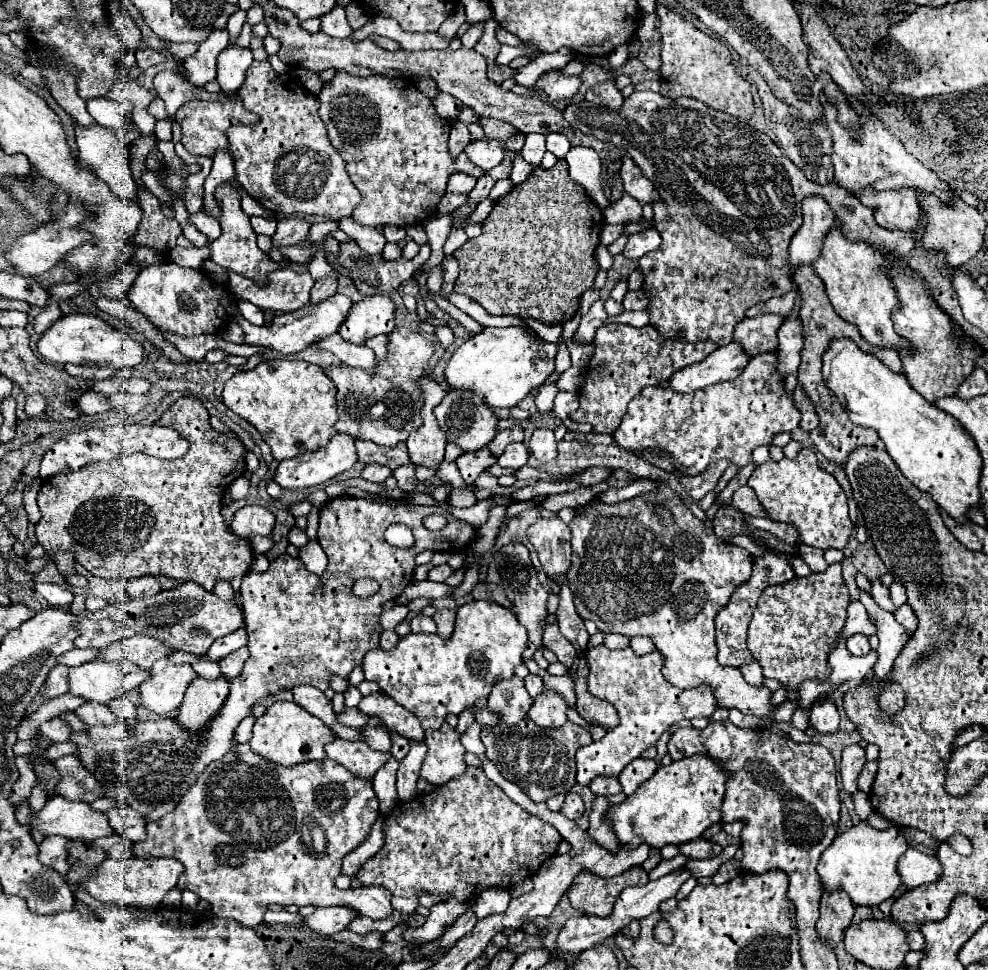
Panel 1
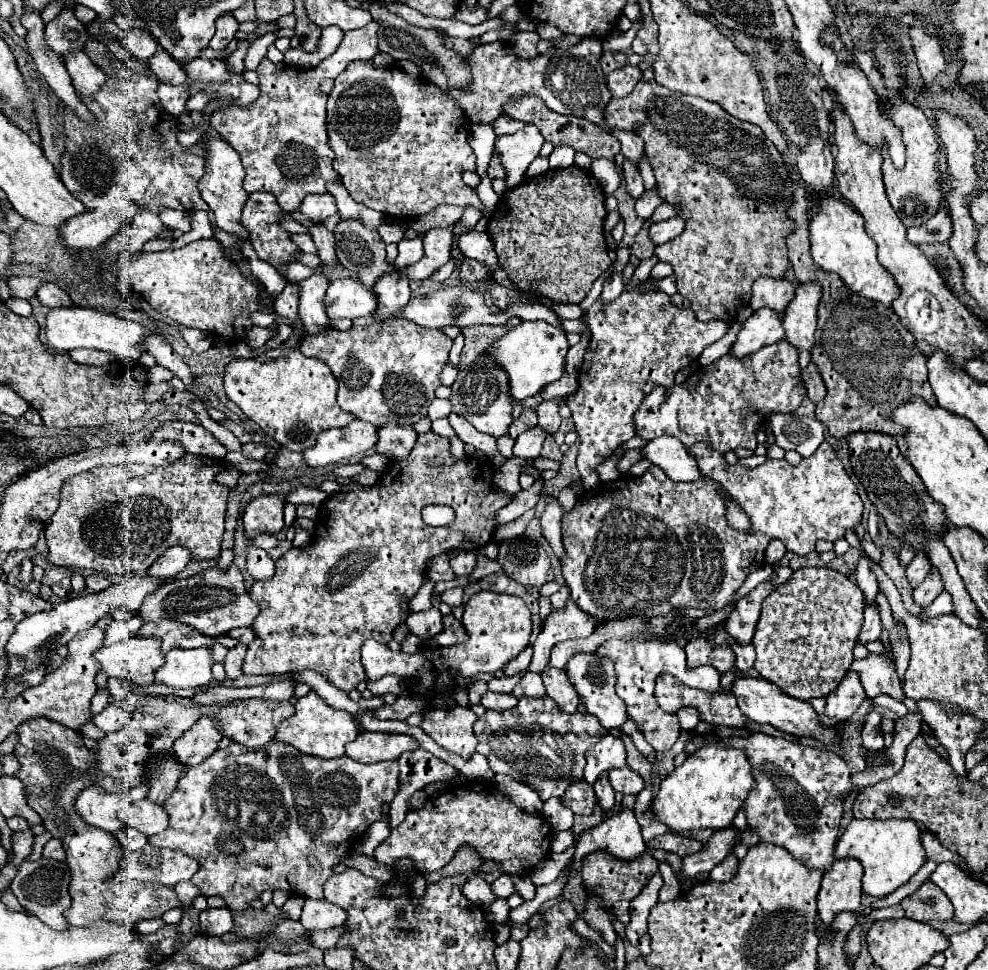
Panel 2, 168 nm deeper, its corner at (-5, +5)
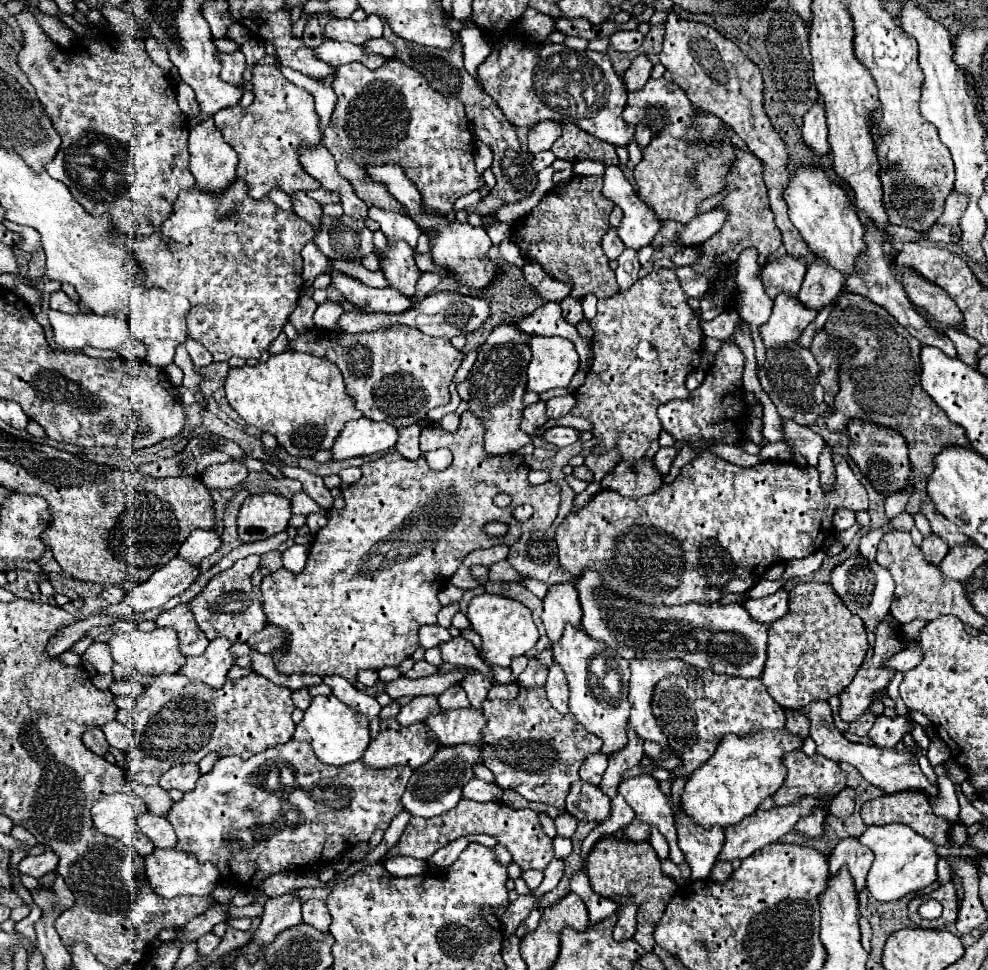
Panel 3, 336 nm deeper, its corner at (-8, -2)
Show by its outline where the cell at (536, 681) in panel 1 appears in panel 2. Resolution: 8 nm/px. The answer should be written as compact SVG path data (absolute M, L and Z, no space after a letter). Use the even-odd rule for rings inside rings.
M573 601L567 603L565 609L555 611L547 617L543 631L537 635L533 643L533 661L529 665L529 671L541 673L549 665L549 651L555 643L563 639L579 639L579 637L591 637L595 633L595 619L583 613Z

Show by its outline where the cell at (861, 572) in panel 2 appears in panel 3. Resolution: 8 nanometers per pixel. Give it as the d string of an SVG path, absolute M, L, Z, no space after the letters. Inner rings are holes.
M888 523L878 530L872 530L872 532L866 532L860 540L860 554L864 554L868 560L874 560L876 558L876 546L882 538L884 532L889 532L893 529L892 523Z

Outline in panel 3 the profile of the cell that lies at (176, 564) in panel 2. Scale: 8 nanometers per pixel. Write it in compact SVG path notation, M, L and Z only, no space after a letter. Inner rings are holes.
M194 530L180 546L178 554L190 564L198 566L204 558L214 554L218 546L220 546L220 536L216 534L216 530Z

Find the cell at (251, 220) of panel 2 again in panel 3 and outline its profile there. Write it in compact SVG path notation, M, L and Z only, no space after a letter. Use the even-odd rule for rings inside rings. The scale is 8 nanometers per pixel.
M236 178L236 184L220 196L200 192L192 186L188 192L180 192L172 216L164 220L156 236L132 238L132 248L144 268L144 288L162 288L168 294L182 294L190 300L192 310L188 314L188 334L198 340L212 356L214 362L228 360L230 356L260 358L262 350L276 340L296 308L302 292L302 248L316 236L316 228L294 212L278 208L268 196L264 200L252 200L244 180Z

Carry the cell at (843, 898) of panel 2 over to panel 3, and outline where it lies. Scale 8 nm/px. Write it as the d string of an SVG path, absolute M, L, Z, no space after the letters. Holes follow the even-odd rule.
M844 838L838 842L838 846L834 848L830 856L830 872L836 874L840 866L846 864L854 878L856 890L860 892L862 888L866 888L866 874L870 870L872 860L874 860L872 850L864 848L858 838Z

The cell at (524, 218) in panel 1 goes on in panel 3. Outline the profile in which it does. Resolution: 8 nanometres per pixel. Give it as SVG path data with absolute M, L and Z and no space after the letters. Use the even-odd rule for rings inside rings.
M574 176L570 182L554 186L528 216L518 220L514 236L518 246L524 250L526 260L540 262L546 274L574 286L574 298L586 294L598 298L614 296L620 288L612 268L608 266L610 260L602 252L602 236L610 228L608 216L612 208L612 200L602 194L600 176Z

